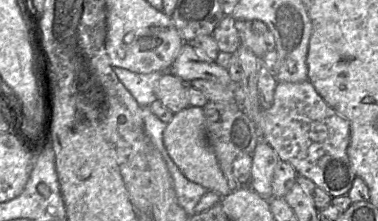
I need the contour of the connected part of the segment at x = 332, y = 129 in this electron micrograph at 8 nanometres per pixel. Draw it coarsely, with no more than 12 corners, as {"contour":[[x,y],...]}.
{"contour":[[277,82],[259,138],[331,197],[356,177],[349,122]]}

